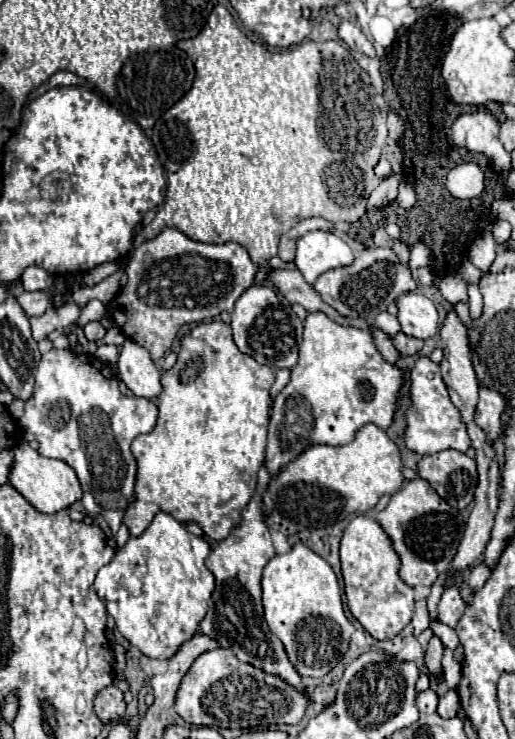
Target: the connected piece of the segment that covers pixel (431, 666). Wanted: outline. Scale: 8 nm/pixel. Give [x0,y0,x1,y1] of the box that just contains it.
[425,637,443,681]

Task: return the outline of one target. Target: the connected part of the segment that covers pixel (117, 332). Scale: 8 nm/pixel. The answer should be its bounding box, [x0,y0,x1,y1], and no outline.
[97,327,125,345]

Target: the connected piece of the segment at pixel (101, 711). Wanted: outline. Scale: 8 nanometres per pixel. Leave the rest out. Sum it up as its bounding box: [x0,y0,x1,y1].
[95,685,125,723]

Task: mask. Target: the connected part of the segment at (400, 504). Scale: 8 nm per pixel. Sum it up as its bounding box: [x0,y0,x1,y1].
[375,477,465,587]

